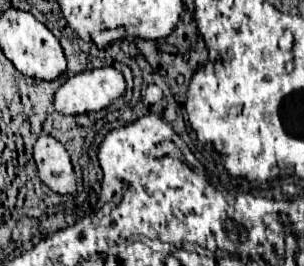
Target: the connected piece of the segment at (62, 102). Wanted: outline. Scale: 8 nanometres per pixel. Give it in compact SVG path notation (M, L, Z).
M95 68L67 78L55 92L53 106L59 114L77 116L109 106L125 92L123 74L115 68Z

